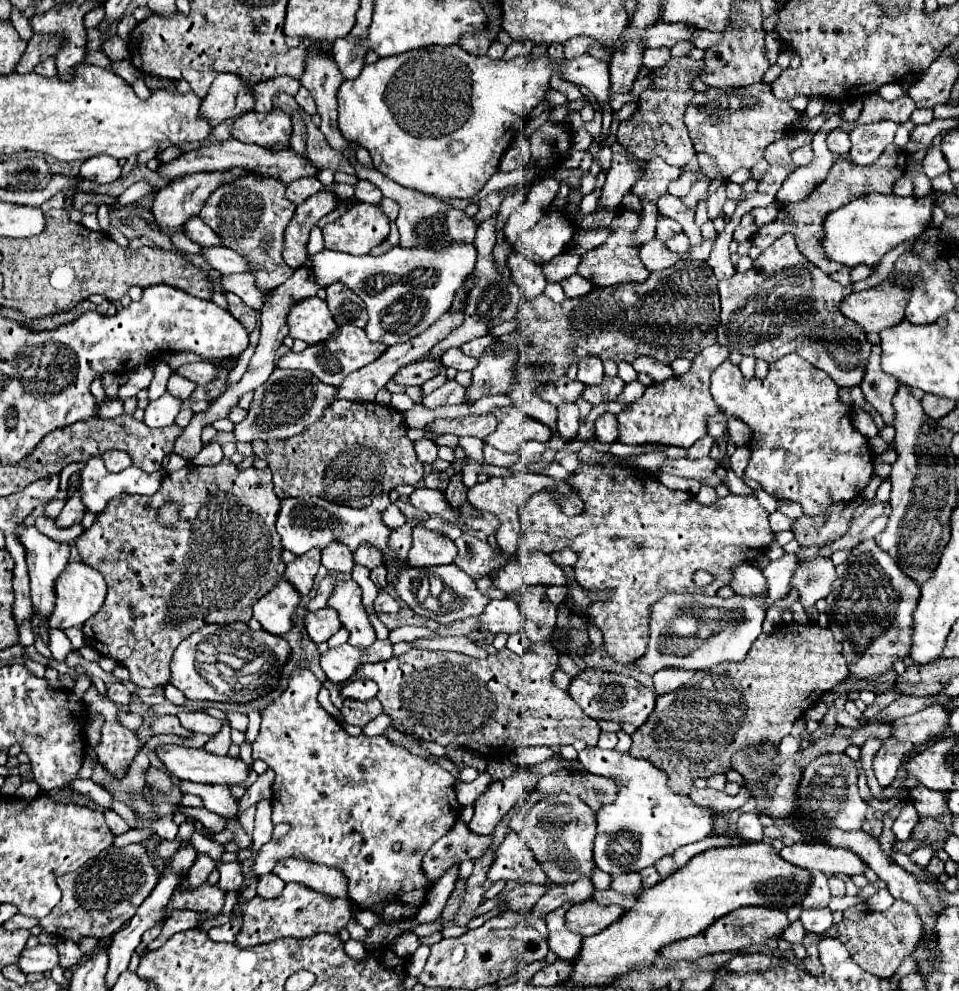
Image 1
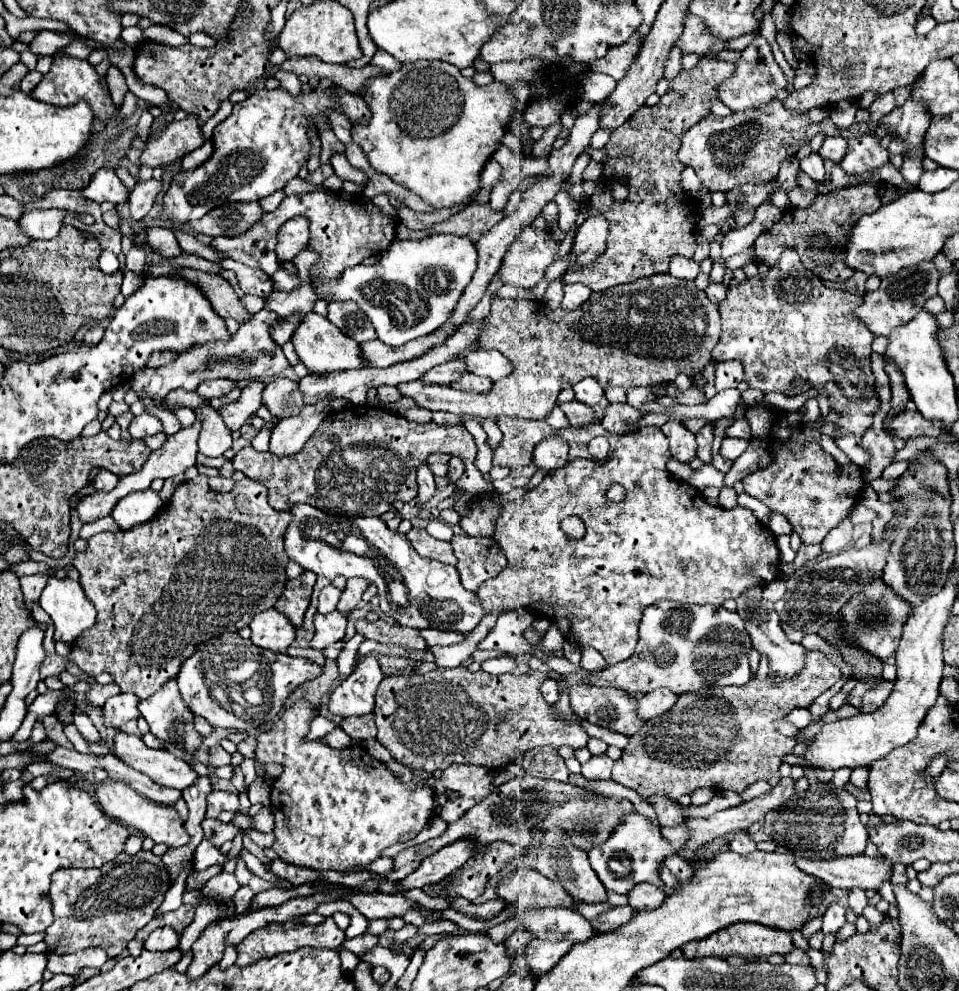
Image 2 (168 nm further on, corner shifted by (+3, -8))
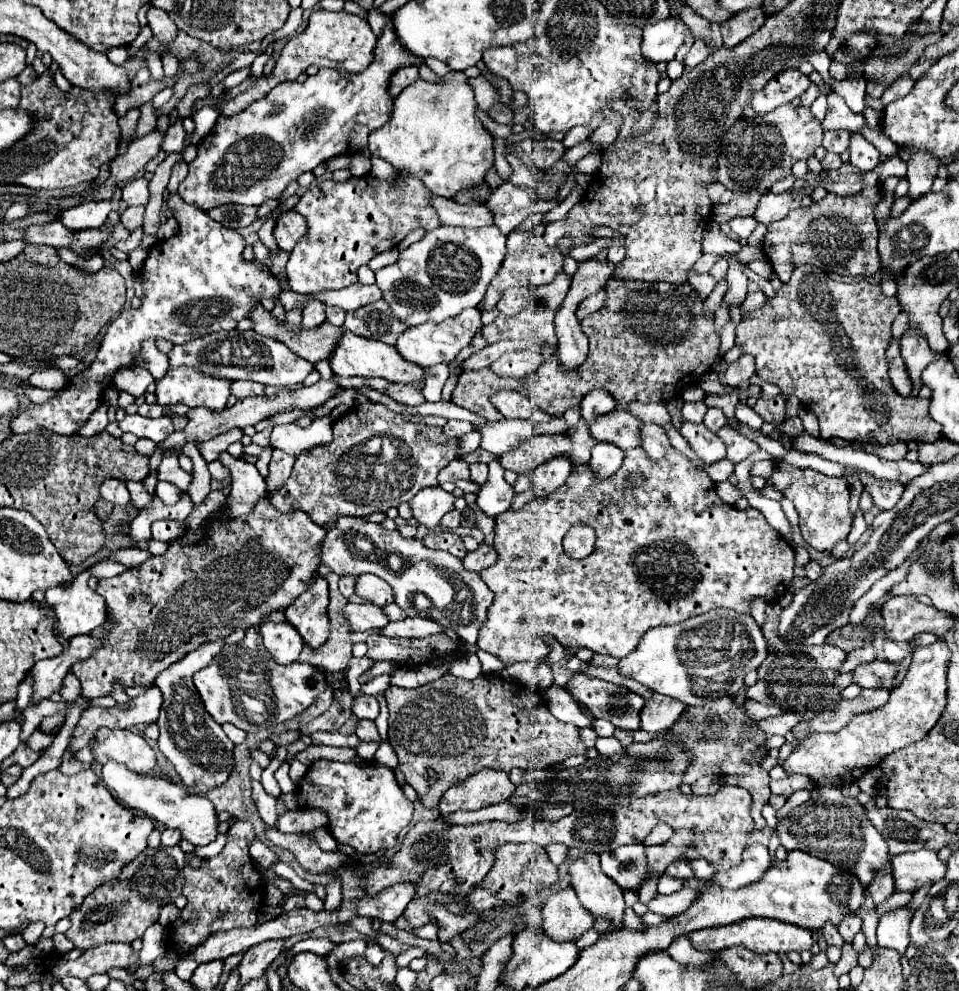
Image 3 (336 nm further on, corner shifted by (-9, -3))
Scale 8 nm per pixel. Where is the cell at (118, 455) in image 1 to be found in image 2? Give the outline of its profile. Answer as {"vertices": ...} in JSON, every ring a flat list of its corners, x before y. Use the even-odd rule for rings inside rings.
{"vertices":[[100,470,98,472,98,476,96,476,96,480,94,480,94,488,96,490,102,490,102,492,108,492,108,490,112,490,114,486,116,486,116,482,118,482,118,476,116,474,112,474,110,470]]}

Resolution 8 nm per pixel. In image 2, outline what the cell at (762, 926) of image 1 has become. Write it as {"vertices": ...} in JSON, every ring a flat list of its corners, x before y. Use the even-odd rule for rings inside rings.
{"vertices":[[738,922,736,926,728,926,724,930,718,930,716,934,710,934,708,938,704,938,700,942,690,942,688,946,674,950,670,956,672,958,702,958,702,956,766,958,770,954,788,954,792,950,794,950,794,944,792,944,790,932,782,932,782,930,774,930,774,928,766,928,766,926,750,924,750,922]]}

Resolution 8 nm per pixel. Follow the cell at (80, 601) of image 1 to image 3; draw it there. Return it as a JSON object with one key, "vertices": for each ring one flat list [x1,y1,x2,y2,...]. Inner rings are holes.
{"vertices":[[80,573,68,585,46,589,46,605,56,615,56,633,62,639,90,633,106,621,104,599,88,587,88,573]]}

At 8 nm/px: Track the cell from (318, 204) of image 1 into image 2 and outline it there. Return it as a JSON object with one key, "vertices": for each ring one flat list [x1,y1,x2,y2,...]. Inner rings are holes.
{"vertices":[[292,218,278,228,278,244,276,258,278,262,292,260,298,252,302,252,308,244,308,220]]}

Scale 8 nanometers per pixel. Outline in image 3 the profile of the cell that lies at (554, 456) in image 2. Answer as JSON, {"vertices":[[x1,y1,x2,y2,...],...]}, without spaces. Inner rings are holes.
{"vertices":[[564,455,554,457,552,461,546,461,540,467,536,467,532,475,532,485,536,489,536,495,548,495,556,487,564,485,570,471,572,471,572,461,570,457]]}

